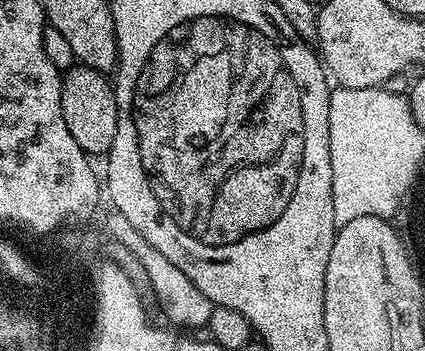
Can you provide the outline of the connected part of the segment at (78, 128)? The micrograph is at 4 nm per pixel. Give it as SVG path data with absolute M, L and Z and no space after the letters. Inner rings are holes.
M75 65L62 76L62 92L60 93L60 109L64 113L64 125L68 125L68 133L72 133L72 138L76 140L76 145L85 151L87 156L105 156L112 149L112 141L116 137L118 128L118 106L114 96L114 83L111 82L103 72Z

